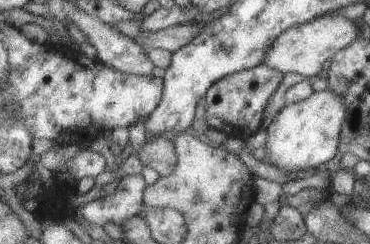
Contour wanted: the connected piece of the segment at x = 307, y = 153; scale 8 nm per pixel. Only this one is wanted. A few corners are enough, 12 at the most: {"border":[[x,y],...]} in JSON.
{"border":[[329,87],[284,106],[268,160],[289,176],[339,151],[346,104]]}

